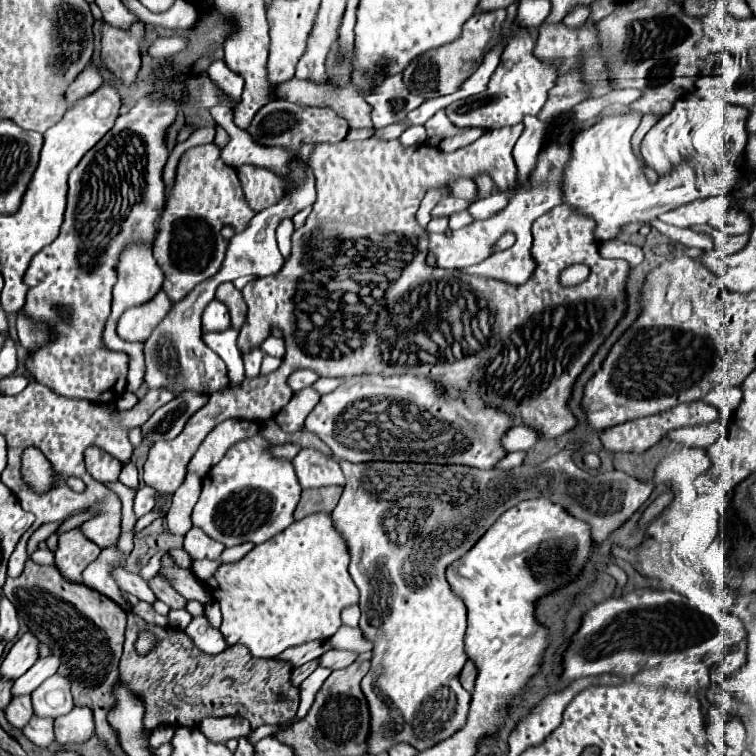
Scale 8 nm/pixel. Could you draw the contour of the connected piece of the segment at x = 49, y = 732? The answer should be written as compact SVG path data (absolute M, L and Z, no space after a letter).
M35 717L23 727L23 733L37 747L49 747L55 741L53 735L53 719L51 717Z

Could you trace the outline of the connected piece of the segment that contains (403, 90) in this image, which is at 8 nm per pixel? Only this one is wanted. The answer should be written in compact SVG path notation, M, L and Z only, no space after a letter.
M403 73L385 77L371 89L371 95L367 95L365 99L369 105L373 105L371 119L375 129L403 121L409 111L425 101L423 95L413 95L409 91L409 87L403 83Z

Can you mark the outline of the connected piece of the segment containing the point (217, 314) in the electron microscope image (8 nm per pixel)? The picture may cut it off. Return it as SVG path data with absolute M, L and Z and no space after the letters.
M213 299L203 313L203 335L211 333L211 331L225 331L229 327L231 327L231 321L229 321L229 313L227 313L225 305L221 305L221 301Z

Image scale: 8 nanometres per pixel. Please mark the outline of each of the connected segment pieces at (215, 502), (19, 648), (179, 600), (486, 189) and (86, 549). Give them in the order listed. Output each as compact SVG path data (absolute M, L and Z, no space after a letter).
M255 433L249 439L237 441L237 445L233 445L225 453L225 457L203 477L203 491L193 509L193 525L203 529L209 537L217 539L225 547L235 547L247 541L255 545L265 543L267 539L285 531L293 523L293 511L301 495L301 485L297 481L293 463L289 459L273 457L269 453L269 447L273 445L263 437L263 433Z
M25 633L17 639L17 643L7 653L5 661L1 663L1 675L9 679L21 677L39 657L39 641L33 633Z
M155 575L153 579L149 579L149 587L153 589L153 593L157 595L157 599L161 599L163 603L167 603L171 609L183 609L187 605L187 599L183 595L179 595L167 577L163 575Z
M487 173L477 175L475 183L477 183L477 199L485 199L485 197L491 197L495 193L495 183Z
M71 529L63 535L59 535L55 555L55 565L61 571L61 575L71 583L83 583L83 571L85 567L99 557L101 549L89 541L81 529Z

